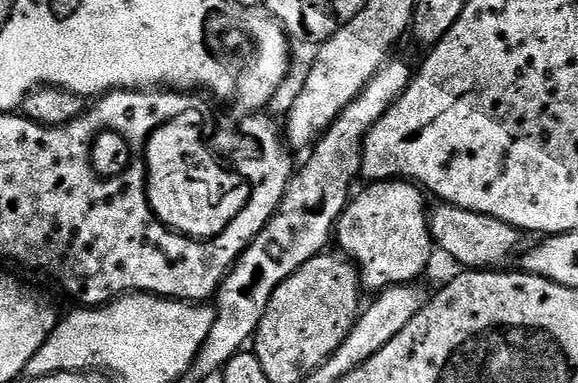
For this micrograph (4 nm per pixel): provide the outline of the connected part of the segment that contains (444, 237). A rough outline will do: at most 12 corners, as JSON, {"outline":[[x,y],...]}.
{"outline":[[440,204],[435,249],[484,272],[521,249],[521,231],[494,216]]}

